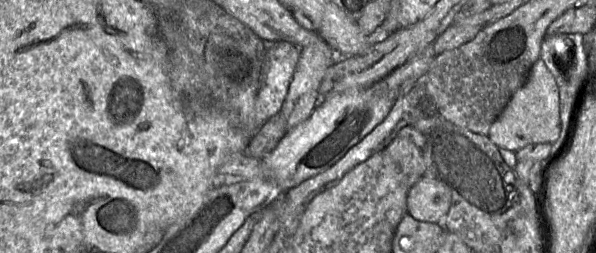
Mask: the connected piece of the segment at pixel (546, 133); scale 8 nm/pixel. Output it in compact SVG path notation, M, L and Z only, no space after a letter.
M538 59L525 84L519 88L493 122L487 137L498 147L516 152L529 145L554 144L561 135L560 96L556 81L546 65Z

